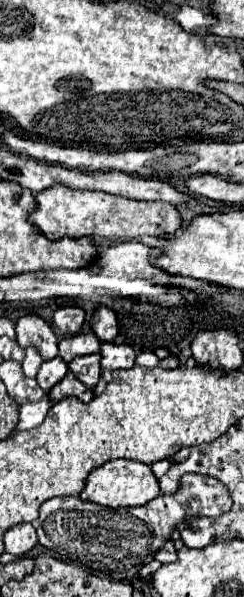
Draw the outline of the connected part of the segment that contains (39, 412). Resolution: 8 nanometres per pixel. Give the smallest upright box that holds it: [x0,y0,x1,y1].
[16,395,52,431]

